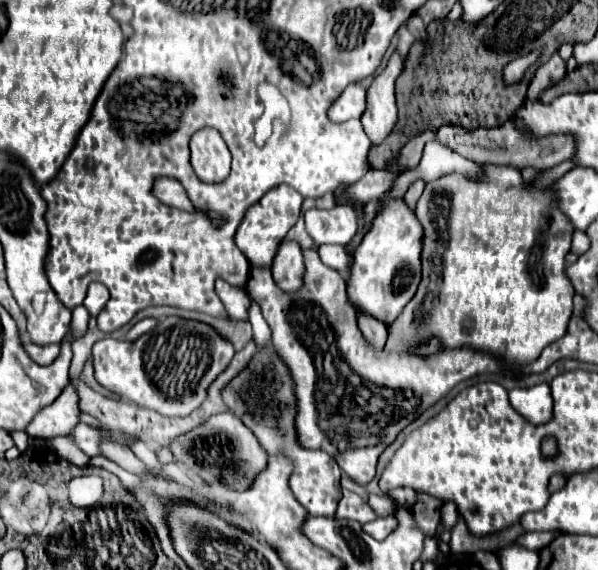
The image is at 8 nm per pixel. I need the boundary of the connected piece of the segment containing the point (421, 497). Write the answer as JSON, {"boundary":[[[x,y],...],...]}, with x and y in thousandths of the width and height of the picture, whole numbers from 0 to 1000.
{"boundary":[[[699,867],[699,884],[689,895],[706,895],[706,930],[712,940],[729,940],[729,926],[736,916],[739,881],[726,877],[716,867]]]}

